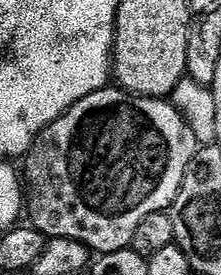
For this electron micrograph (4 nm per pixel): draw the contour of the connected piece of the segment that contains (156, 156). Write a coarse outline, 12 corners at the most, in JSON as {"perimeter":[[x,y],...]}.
{"perimeter":[[108,86],[35,140],[37,231],[92,253],[175,203],[197,141]]}

